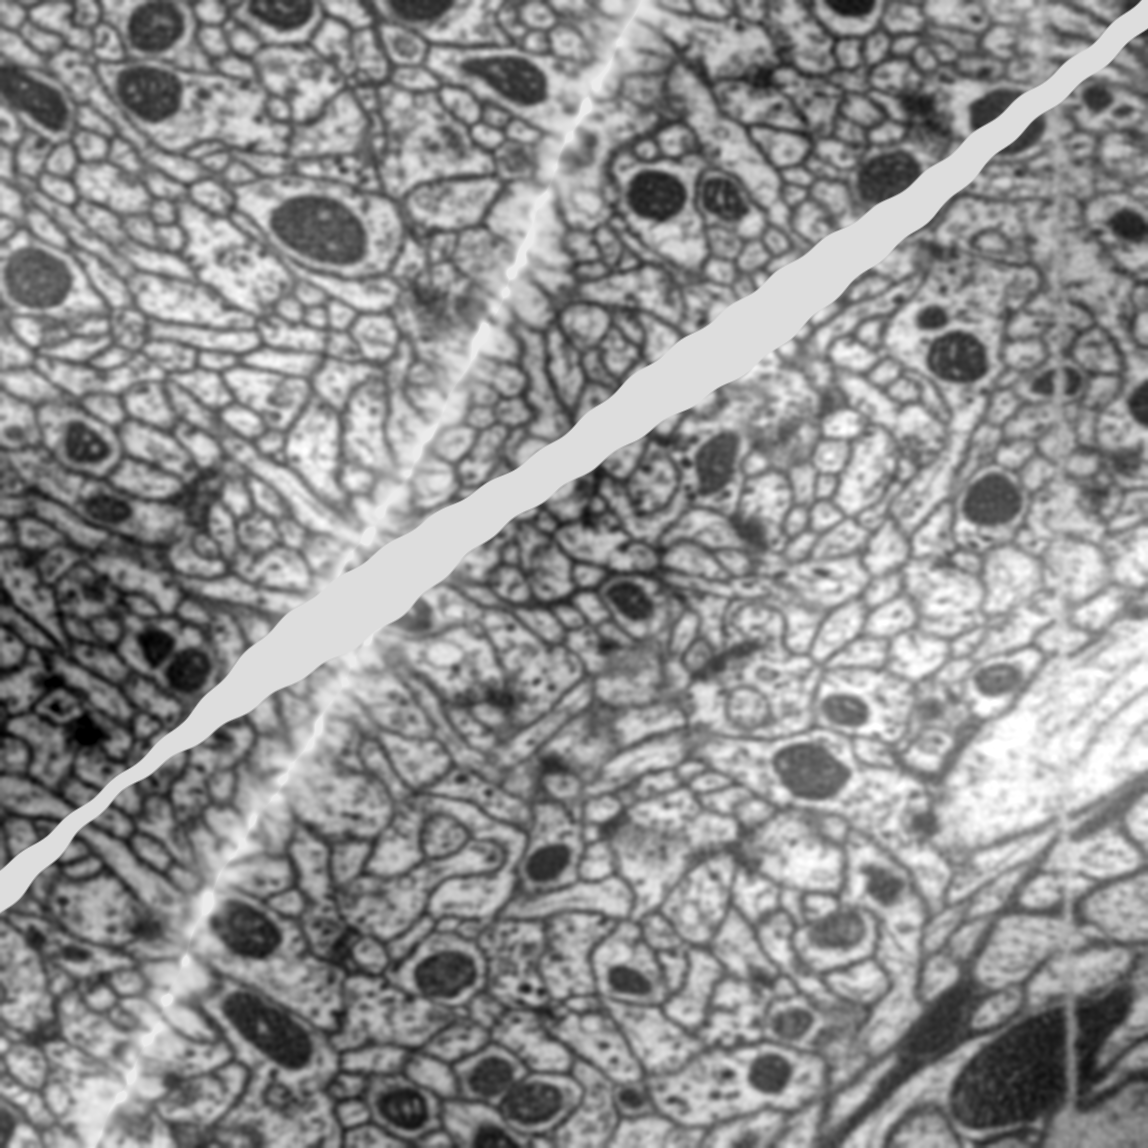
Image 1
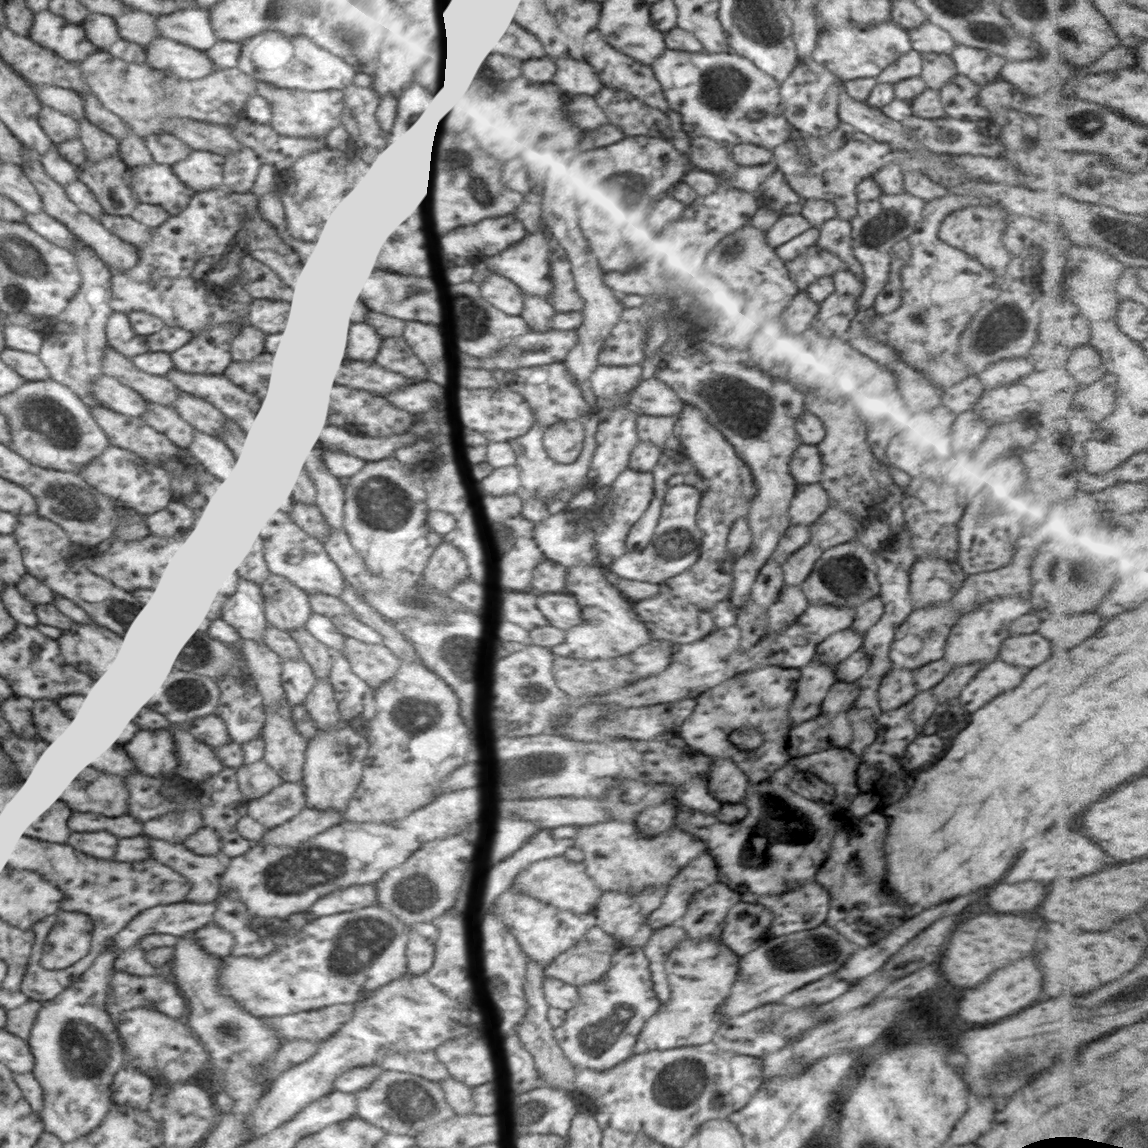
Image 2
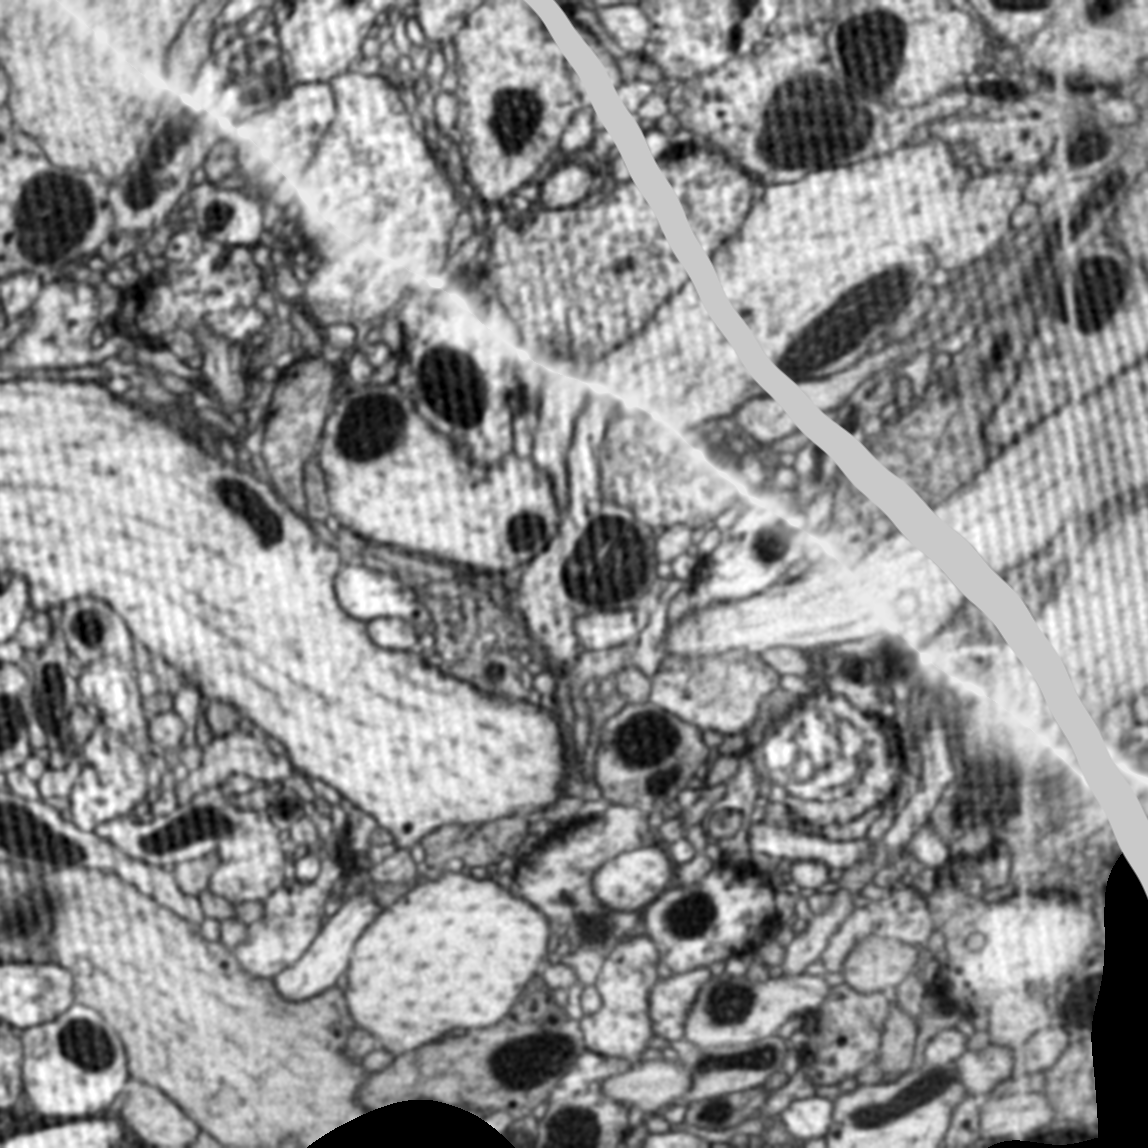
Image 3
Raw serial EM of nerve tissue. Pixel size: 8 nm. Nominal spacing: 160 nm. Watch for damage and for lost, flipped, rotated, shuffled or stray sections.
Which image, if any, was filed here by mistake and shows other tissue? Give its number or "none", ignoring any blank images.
3

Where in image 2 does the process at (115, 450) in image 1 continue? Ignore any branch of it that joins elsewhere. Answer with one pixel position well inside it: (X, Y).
(51, 427)

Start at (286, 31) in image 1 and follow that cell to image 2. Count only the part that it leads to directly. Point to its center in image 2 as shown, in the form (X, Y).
(236, 19)

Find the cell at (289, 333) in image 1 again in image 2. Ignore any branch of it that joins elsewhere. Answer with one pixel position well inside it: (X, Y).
(271, 316)

